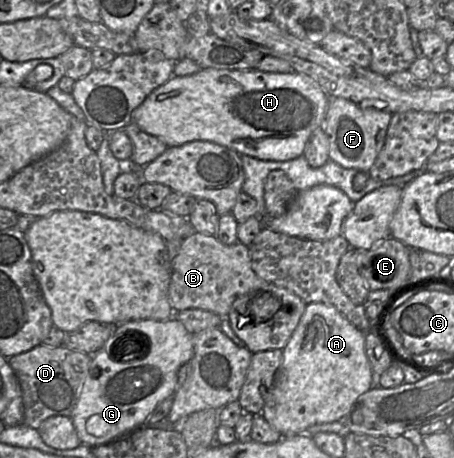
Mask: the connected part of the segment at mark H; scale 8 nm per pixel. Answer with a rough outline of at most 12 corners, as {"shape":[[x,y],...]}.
{"shape":[[298,70],[173,75],[134,110],[168,147],[289,160],[329,98]]}

